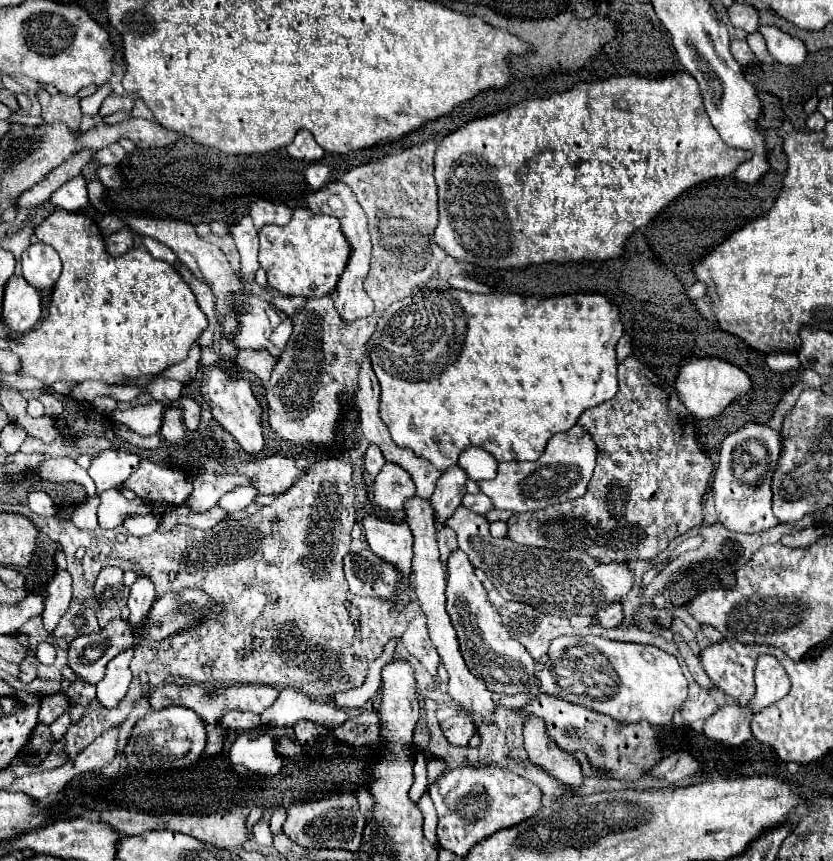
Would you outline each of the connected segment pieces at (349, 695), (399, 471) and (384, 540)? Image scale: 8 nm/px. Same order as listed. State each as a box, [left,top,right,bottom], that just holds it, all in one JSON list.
[[331,637,399,709],[375,463,415,511],[363,515,413,579]]

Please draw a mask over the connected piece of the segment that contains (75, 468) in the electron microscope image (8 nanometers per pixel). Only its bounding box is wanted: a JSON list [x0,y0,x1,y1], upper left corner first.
[35,457,96,497]

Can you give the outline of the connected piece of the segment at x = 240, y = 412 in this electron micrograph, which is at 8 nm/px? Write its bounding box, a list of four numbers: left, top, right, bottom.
[201,333,263,455]

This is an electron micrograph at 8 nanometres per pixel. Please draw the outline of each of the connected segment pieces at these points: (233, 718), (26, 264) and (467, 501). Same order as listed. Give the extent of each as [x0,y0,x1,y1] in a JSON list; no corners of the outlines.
[[223,713,261,732],[23,241,61,291],[463,493,495,515]]

